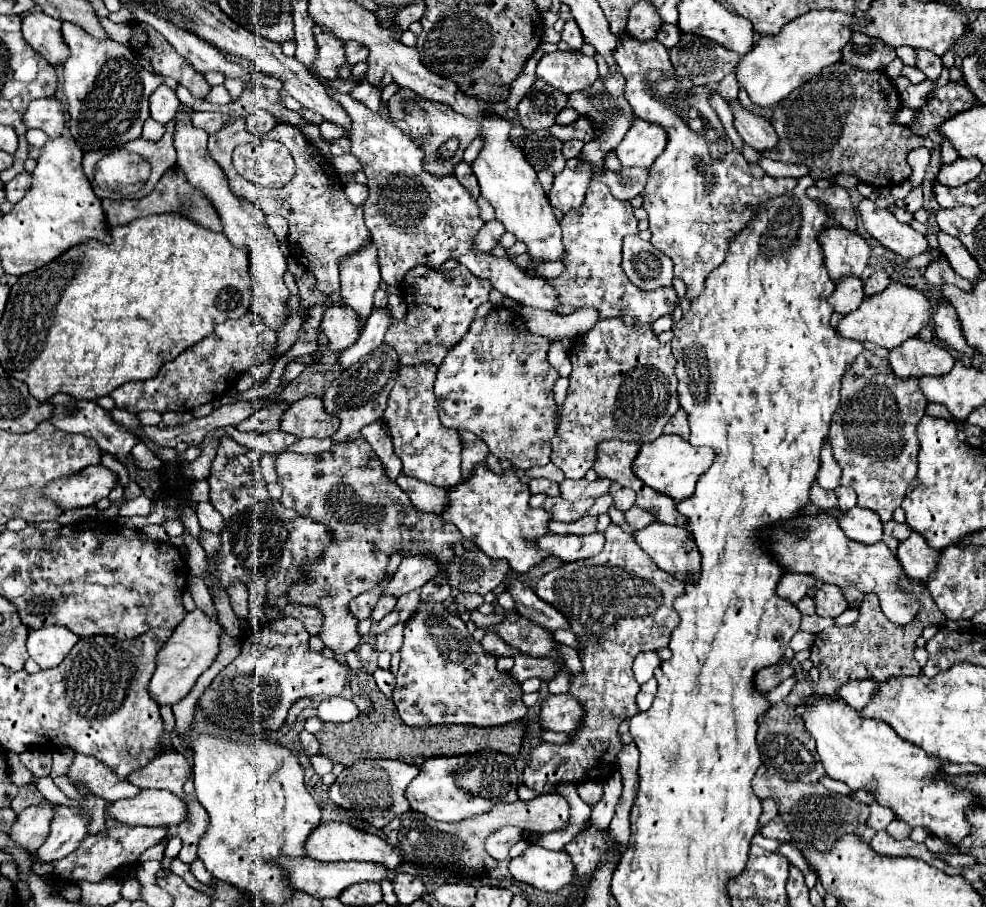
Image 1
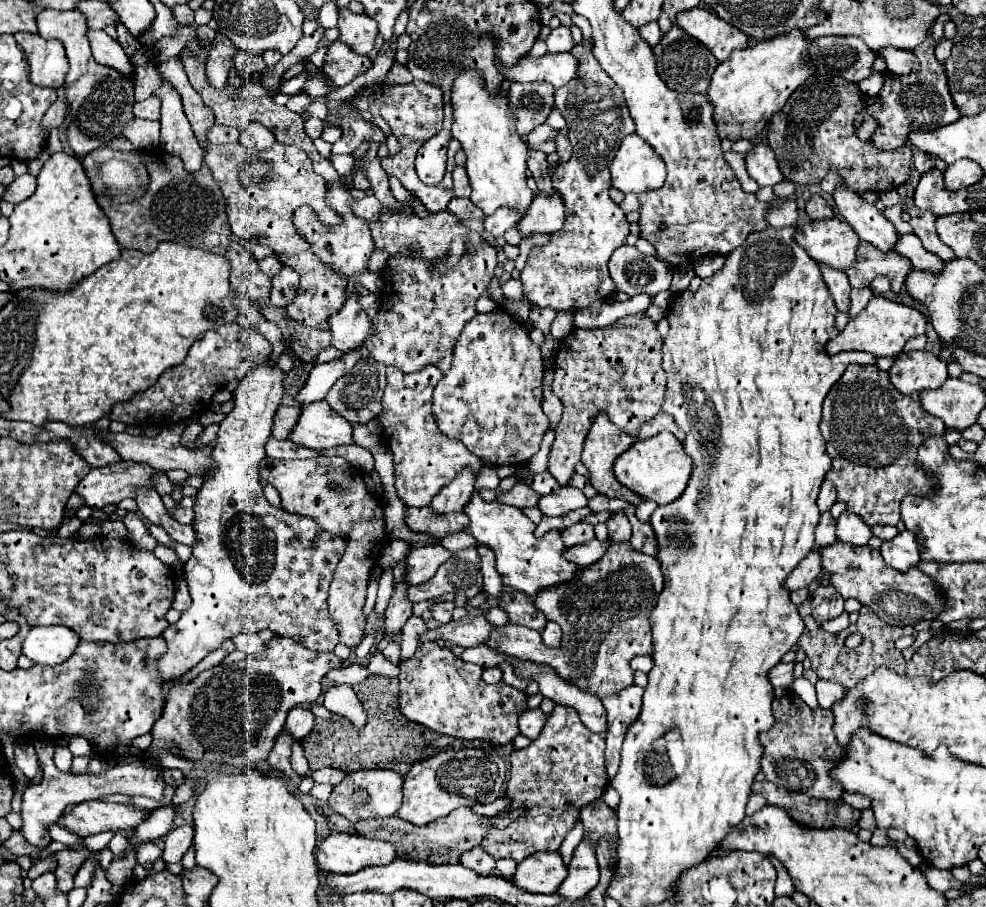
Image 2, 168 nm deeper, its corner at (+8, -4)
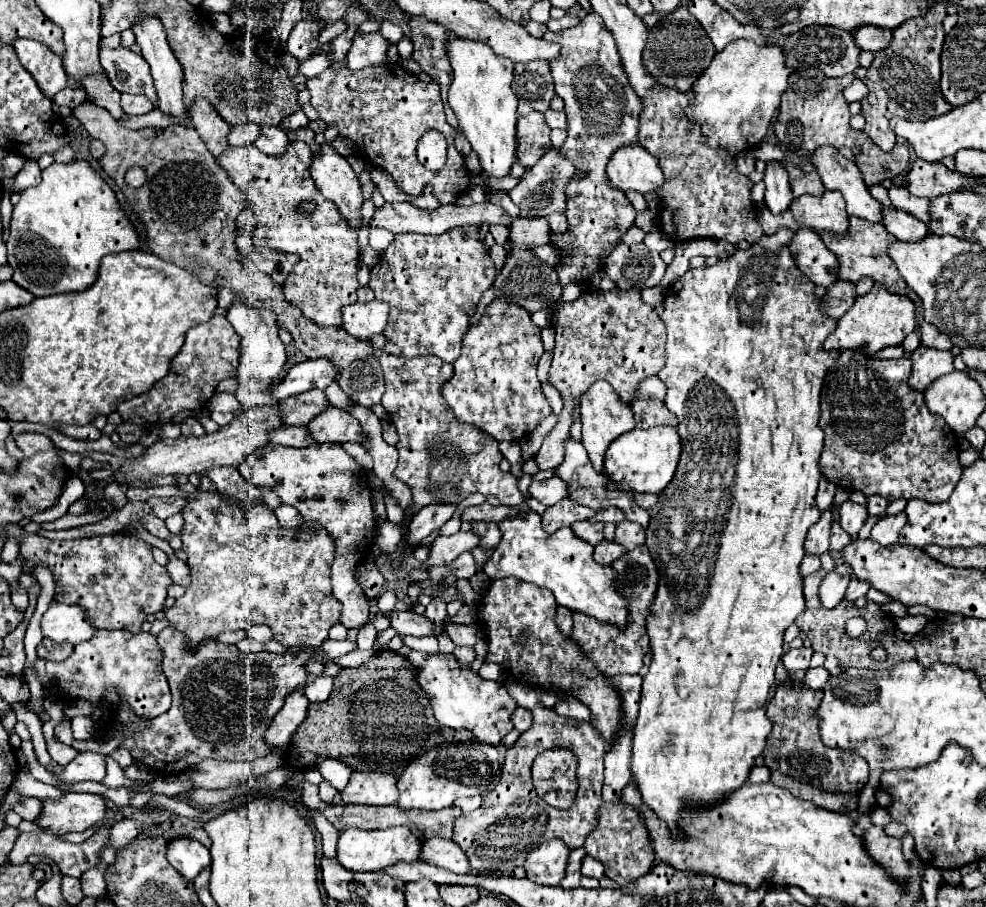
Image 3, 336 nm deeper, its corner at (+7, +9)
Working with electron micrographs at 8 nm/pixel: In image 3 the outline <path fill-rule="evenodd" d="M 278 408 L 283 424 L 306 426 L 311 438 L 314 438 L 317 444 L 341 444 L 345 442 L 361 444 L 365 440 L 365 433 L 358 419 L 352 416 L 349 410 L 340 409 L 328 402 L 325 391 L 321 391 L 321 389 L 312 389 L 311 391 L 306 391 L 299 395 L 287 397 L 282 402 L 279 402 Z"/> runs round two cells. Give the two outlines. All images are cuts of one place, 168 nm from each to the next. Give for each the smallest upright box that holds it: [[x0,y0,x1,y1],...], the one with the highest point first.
[[279,389,331,426],[305,404,365,444]]

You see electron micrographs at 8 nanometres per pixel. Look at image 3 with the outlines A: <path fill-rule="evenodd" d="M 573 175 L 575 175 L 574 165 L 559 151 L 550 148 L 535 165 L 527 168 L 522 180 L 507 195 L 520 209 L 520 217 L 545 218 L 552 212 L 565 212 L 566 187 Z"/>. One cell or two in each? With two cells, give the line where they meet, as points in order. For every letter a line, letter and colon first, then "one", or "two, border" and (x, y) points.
A: one

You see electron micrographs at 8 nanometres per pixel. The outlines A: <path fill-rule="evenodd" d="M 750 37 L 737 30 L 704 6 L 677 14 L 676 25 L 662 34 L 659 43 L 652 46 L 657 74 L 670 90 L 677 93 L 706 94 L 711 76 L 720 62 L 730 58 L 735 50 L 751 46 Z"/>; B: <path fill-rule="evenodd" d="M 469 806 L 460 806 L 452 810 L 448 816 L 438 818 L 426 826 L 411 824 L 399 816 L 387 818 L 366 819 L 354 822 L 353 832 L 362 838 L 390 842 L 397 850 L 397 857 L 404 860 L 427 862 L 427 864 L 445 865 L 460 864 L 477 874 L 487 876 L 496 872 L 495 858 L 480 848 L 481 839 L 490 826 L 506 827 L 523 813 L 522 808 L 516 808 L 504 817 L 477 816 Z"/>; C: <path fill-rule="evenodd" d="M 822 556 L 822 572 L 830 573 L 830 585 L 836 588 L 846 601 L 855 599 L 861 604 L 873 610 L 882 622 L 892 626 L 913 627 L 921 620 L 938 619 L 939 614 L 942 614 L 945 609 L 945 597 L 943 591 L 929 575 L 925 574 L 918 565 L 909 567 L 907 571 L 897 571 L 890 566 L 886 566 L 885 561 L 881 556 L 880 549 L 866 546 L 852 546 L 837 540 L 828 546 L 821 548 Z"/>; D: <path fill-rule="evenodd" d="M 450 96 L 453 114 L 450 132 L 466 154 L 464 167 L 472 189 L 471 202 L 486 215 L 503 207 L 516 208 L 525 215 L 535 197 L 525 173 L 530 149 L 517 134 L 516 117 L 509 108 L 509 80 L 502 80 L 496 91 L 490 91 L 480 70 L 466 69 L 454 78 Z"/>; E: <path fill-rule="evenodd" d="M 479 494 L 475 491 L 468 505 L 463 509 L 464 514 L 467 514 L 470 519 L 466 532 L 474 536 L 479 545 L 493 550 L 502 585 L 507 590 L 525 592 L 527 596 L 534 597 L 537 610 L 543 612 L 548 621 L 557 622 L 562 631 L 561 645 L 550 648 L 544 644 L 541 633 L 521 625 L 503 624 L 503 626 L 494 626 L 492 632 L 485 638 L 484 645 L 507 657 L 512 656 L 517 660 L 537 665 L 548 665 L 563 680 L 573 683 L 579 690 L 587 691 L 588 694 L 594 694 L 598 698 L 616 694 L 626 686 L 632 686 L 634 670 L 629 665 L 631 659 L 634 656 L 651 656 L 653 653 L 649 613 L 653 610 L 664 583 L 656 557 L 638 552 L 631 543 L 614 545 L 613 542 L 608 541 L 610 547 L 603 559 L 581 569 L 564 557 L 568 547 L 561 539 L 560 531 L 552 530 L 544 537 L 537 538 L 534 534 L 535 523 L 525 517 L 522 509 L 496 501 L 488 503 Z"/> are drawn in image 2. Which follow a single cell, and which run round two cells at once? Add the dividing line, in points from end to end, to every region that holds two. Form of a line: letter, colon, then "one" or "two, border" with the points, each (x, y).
A: two, border (676, 25), (688, 35), (700, 41), (719, 62)
B: two, border (479, 846), (476, 845), (467, 849), (457, 859), (458, 862)
C: one
D: one
E: two, border (581, 569), (569, 582), (546, 588), (534, 597)

